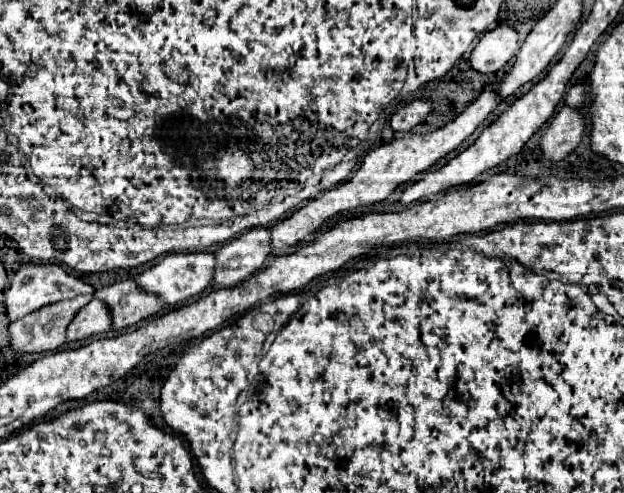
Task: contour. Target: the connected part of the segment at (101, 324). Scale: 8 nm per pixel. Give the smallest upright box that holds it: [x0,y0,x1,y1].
[67,300,111,342]

